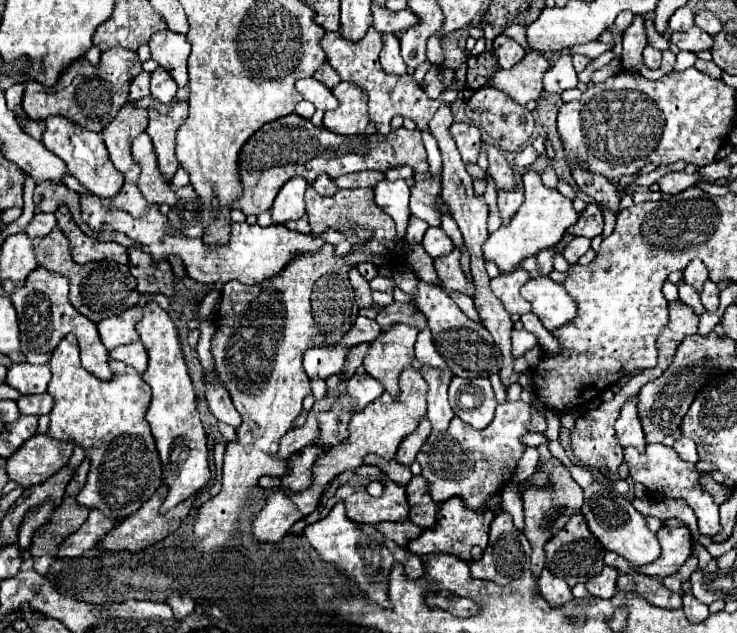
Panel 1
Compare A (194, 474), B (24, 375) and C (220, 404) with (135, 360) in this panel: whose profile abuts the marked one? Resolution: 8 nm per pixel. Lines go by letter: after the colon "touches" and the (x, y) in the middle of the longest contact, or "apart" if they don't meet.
A: touches (147, 355)
B: apart
C: apart

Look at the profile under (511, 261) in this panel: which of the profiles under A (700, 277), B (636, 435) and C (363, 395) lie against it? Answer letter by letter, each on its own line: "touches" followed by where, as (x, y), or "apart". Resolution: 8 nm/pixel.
A: apart
B: apart
C: apart

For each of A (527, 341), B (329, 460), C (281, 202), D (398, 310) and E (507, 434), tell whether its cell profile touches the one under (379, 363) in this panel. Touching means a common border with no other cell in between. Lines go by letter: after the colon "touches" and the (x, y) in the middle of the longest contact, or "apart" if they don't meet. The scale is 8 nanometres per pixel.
A: apart
B: touches (398, 383)
C: apart
D: touches (403, 324)
E: apart

